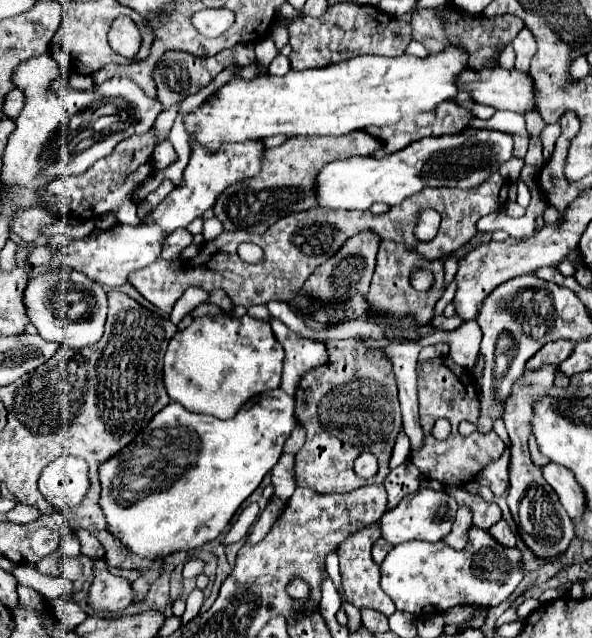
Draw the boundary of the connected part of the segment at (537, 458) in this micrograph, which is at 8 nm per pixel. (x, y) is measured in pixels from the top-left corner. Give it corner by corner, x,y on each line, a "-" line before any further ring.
529,437
528,449
530,452
531,460
536,466
542,467
544,463
548,463
548,461
550,461
548,457
544,457
544,455
542,455
542,453
538,451
538,447
536,447
536,441
534,441
534,437

